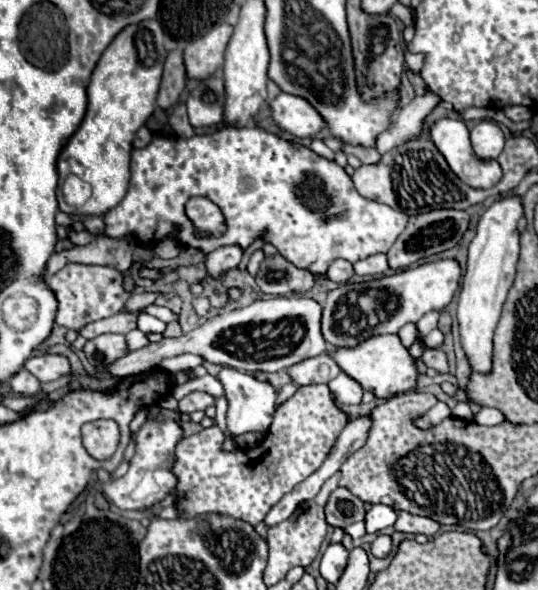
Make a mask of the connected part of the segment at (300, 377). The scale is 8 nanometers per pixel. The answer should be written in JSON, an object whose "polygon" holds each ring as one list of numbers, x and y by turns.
{"polygon":[[319,354,315,358,307,358,299,364,293,364,287,368,287,374,291,376,291,382,295,386,309,386,309,384,327,384,331,382,341,368,337,362,333,362,331,356]]}

